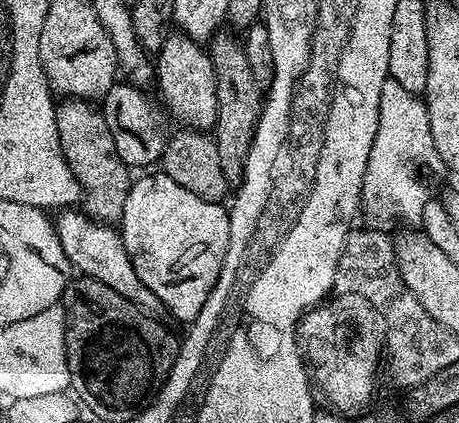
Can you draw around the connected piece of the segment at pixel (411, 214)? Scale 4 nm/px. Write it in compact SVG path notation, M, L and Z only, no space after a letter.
M392 79L383 83L383 95L379 95L379 131L375 131L375 143L371 143L371 155L367 159L367 171L363 175L361 209L370 226L389 227L392 221L420 222L423 207L431 200L431 193L417 174L420 165L437 161L435 143L431 139L431 123L424 100L408 93Z

